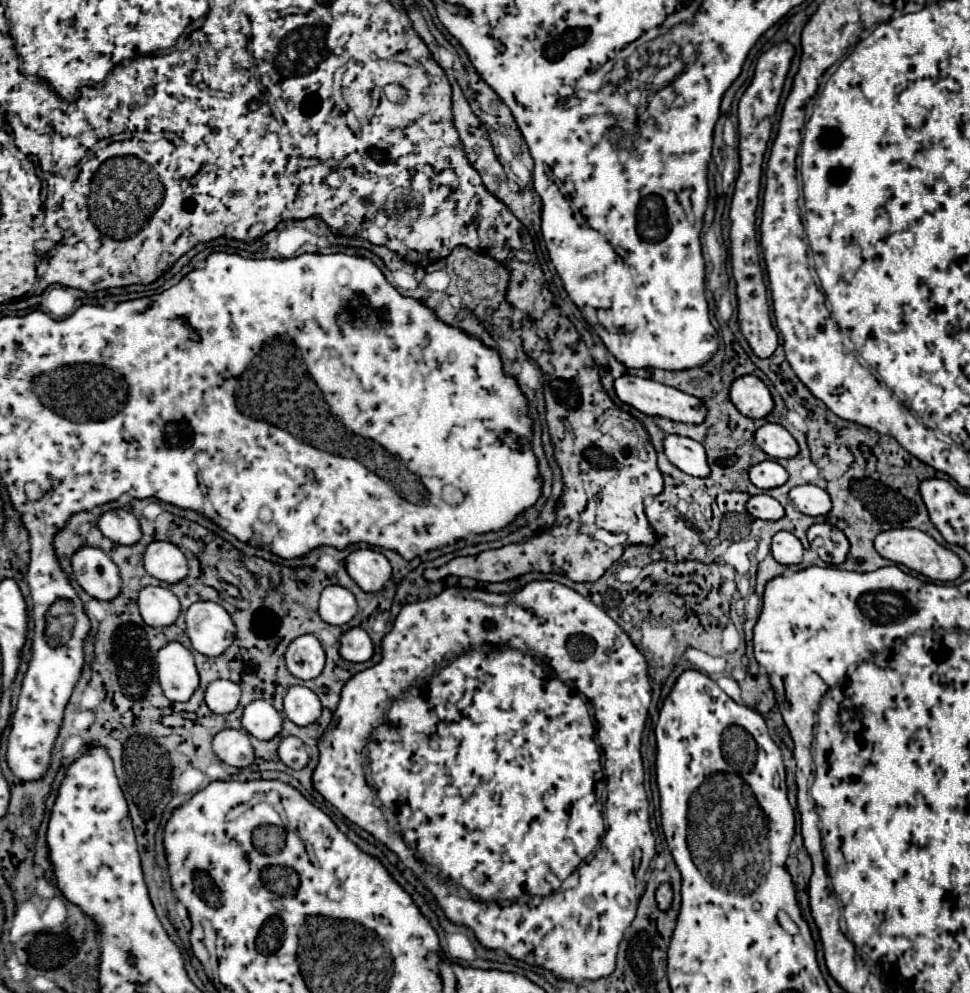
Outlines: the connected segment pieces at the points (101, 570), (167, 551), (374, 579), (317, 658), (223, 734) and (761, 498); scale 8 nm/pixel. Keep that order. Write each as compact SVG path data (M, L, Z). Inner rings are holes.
M83 545L71 557L73 577L91 597L107 601L119 593L119 569L99 547Z
M151 541L143 555L145 571L159 581L177 583L187 575L187 559L181 549L169 541Z
M355 549L345 559L347 573L357 581L363 591L379 591L391 577L391 565L385 555L373 549Z
M313 635L293 639L285 651L285 663L293 677L315 679L325 665L325 651Z
M223 729L213 737L215 755L233 767L247 767L253 763L253 747L249 735L237 729Z
M753 495L747 501L747 511L757 517L757 519L769 519L769 521L777 521L785 515L781 503L777 499L773 499L771 495Z

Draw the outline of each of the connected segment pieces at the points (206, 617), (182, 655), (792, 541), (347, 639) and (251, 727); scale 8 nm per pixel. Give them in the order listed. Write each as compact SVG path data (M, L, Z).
M211 601L193 603L185 613L185 623L185 633L193 649L207 657L221 655L235 637L235 625L229 613Z
M171 641L159 649L157 675L165 697L171 701L187 701L199 685L193 655L177 641Z
M779 531L773 535L771 553L781 565L797 565L803 559L803 545L793 533Z
M353 627L353 629L347 629L341 639L339 639L339 655L341 659L345 661L353 661L353 663L363 663L363 661L369 661L371 655L373 655L373 643L369 639L369 635L359 629L359 627Z
M265 699L251 701L243 709L243 729L257 739L273 739L281 731L281 715Z

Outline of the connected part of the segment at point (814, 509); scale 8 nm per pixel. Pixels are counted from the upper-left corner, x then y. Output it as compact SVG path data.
M799 485L789 491L789 501L805 515L825 515L831 509L829 495L817 485Z

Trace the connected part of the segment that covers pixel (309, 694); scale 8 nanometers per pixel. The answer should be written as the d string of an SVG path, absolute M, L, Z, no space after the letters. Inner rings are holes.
M303 685L289 687L289 691L283 699L283 707L285 707L287 719L293 721L295 725L309 725L309 723L317 721L321 715L319 697Z

